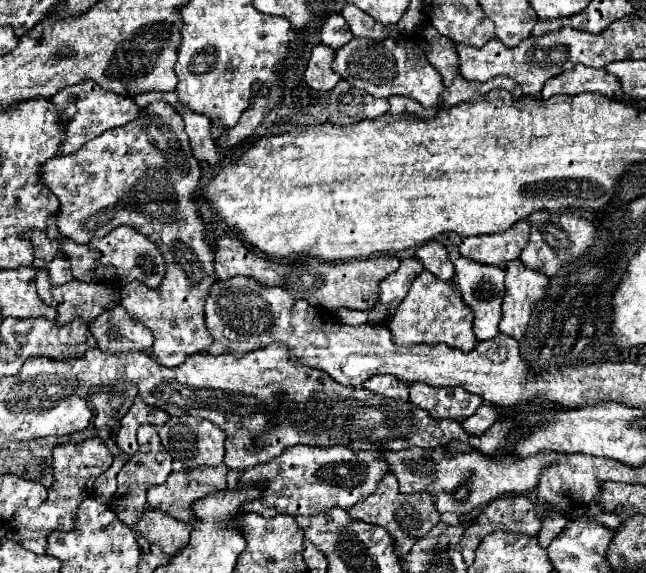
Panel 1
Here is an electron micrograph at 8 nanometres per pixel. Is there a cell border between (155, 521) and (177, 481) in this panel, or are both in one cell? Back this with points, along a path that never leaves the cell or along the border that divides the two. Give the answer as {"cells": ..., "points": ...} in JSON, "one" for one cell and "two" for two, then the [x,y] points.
{"cells":"two","points":[[148,508],[158,509],[160,512],[165,512],[166,514],[173,516],[176,520],[190,524]]}

